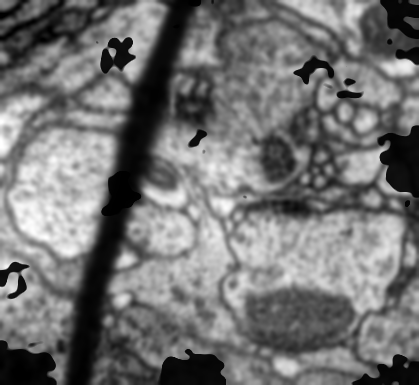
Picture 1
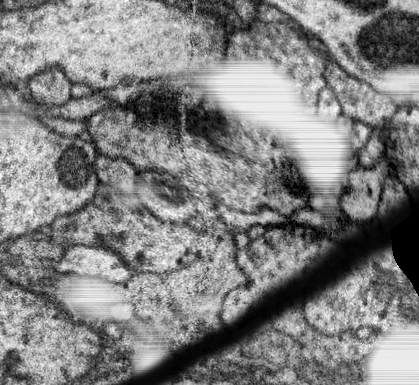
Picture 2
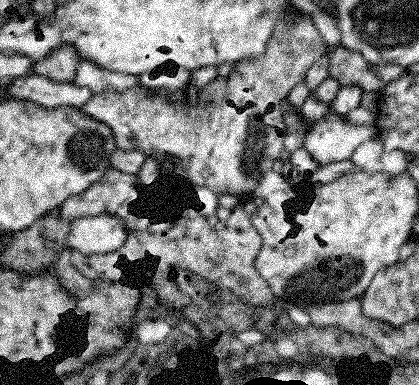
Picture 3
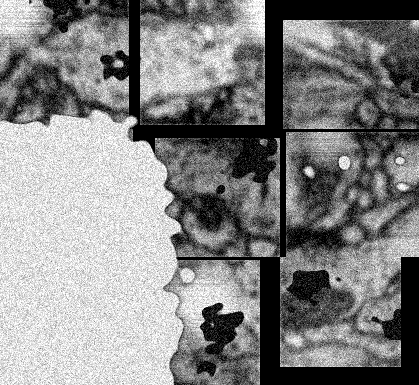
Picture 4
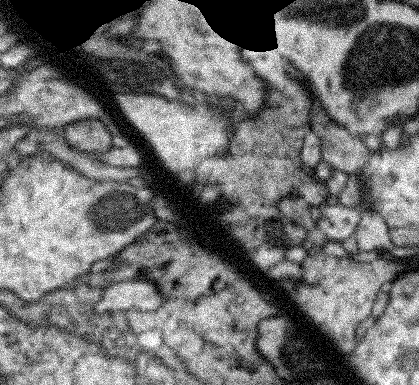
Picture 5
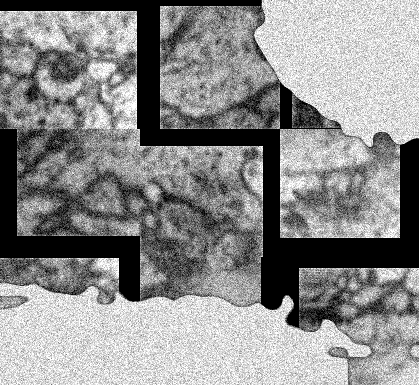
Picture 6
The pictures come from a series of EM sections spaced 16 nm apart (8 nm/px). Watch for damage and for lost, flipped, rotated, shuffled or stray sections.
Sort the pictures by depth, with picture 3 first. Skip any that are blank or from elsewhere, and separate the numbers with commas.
3, 4, 6, 1, 2, 5

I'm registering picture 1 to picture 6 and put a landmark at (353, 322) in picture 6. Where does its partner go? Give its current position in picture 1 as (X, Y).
(323, 217)

